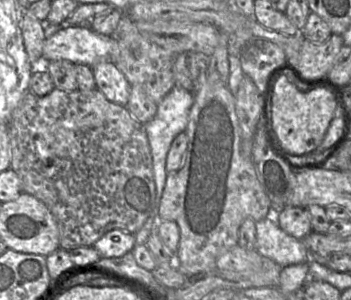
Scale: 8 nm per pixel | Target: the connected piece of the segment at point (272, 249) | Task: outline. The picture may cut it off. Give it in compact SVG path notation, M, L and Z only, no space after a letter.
M268 218L256 221L255 250L282 268L300 263L307 264L310 260L310 252L302 240L287 234Z

